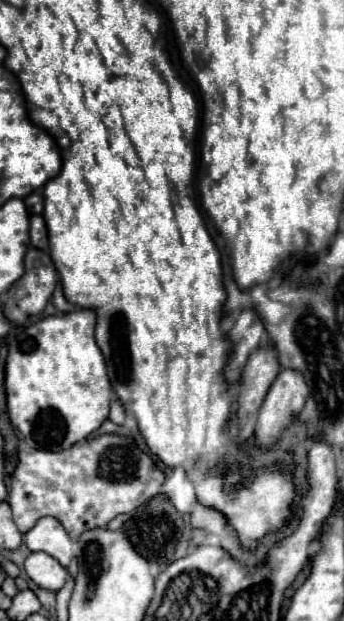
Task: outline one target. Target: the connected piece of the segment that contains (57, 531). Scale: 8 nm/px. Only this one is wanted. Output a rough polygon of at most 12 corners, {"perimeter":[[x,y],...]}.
{"perimeter":[[52,516],[24,534],[26,546],[56,558],[72,560],[72,540]]}

